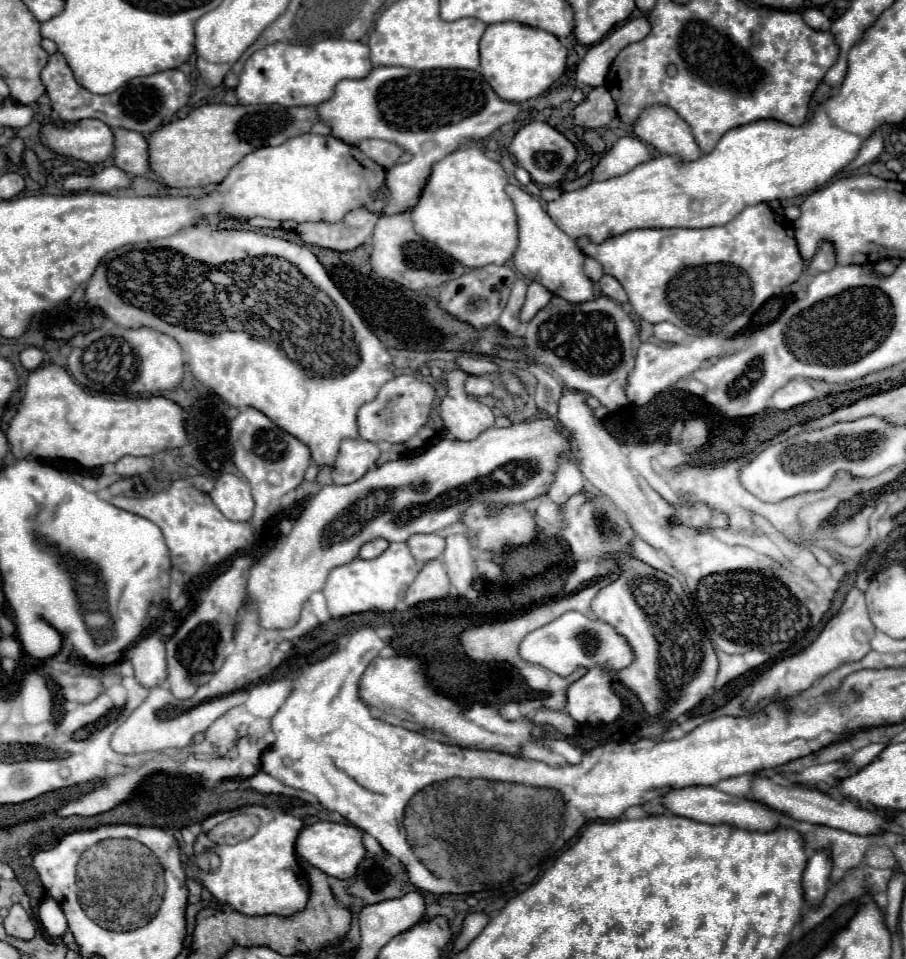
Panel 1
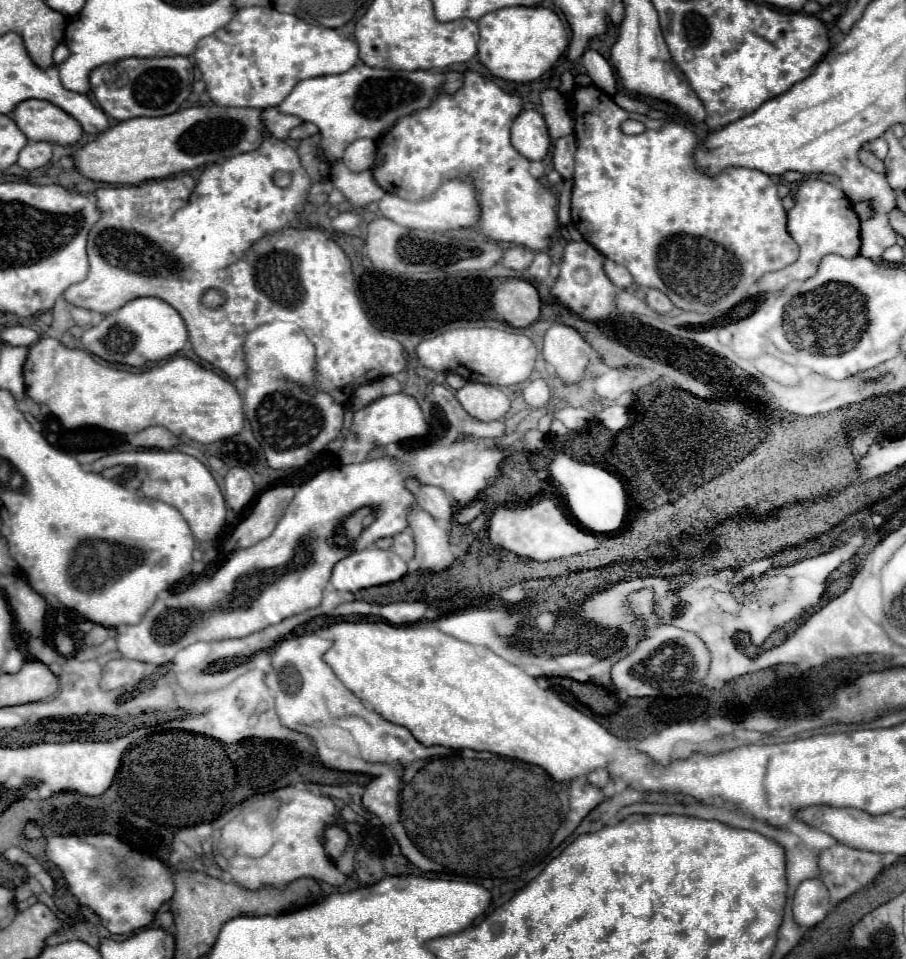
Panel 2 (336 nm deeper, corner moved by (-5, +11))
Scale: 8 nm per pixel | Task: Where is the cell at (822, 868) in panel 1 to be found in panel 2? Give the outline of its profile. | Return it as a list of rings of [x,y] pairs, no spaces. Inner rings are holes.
[[[821,879],[803,881],[793,897],[793,915],[801,927],[813,927],[827,915],[829,891]]]

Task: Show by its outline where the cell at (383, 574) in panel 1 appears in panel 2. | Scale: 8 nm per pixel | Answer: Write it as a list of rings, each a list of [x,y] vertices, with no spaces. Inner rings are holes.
[[[369,547],[363,551],[355,551],[341,559],[333,567],[331,585],[337,591],[359,591],[375,585],[385,585],[407,575],[407,563],[397,557],[391,549],[383,551],[377,547]]]

